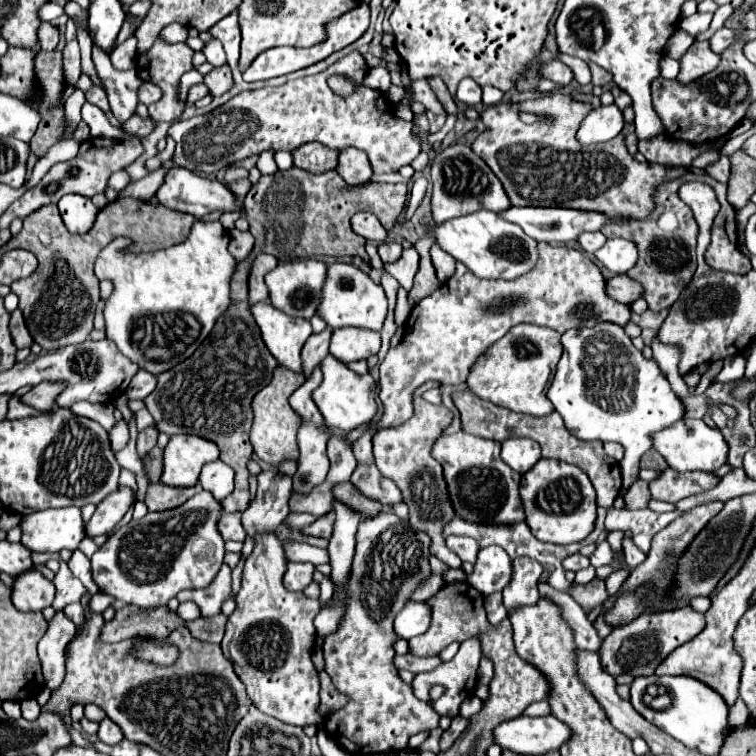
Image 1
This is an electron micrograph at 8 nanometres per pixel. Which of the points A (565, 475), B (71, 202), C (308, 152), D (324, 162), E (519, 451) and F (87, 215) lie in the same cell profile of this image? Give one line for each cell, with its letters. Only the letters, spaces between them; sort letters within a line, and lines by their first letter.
A
B F
C D
E

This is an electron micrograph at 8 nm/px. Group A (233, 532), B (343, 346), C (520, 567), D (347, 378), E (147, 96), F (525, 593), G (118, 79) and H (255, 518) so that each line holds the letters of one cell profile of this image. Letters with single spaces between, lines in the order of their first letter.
A
B
C F
D
E
G
H

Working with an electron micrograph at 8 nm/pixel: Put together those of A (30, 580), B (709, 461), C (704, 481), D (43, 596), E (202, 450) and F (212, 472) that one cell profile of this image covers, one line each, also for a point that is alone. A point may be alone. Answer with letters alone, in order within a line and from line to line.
A D
B
C
E
F

